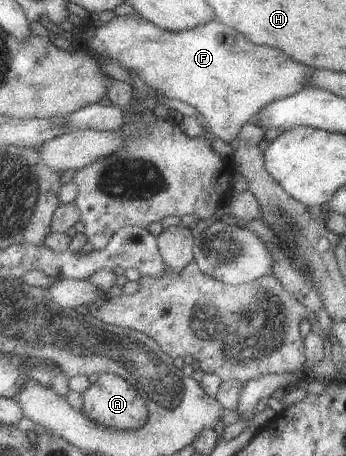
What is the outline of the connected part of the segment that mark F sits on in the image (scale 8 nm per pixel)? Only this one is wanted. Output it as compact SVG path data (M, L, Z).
M117 16L108 23L92 21L91 24L92 27L86 32L89 48L104 56L105 61L118 61L129 75L137 74L153 91L157 90L165 97L178 99L194 107L203 115L212 137L228 144L234 143L241 126L245 122L251 122L262 107L310 85L313 69L287 59L287 55L283 59L281 51L275 51L271 47L257 47L245 41L243 35L229 29L217 19L180 32L161 29L139 16Z

